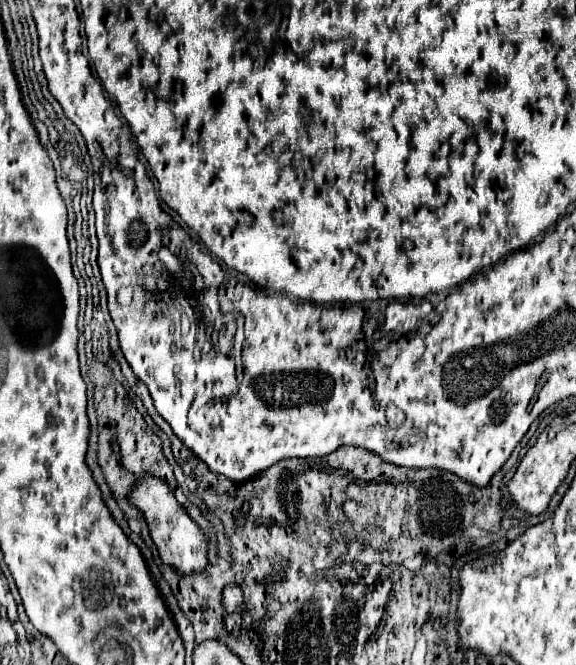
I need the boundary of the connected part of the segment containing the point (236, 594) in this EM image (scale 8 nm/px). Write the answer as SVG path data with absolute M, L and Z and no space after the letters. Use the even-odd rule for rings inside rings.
M226 586L222 590L222 606L228 610L228 612L234 612L240 604L242 604L242 590L238 586Z

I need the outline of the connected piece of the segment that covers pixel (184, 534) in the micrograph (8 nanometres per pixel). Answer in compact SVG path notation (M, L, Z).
M140 474L138 480L130 486L128 502L134 504L146 518L146 524L150 528L150 536L158 548L160 560L164 564L170 564L178 574L188 576L190 572L202 572L208 562L208 538L204 530L188 516L188 512L178 504L174 498L174 492L170 490L168 482L164 478L158 478L154 474Z

